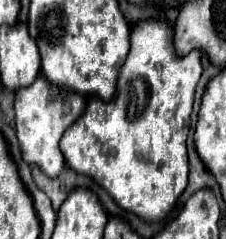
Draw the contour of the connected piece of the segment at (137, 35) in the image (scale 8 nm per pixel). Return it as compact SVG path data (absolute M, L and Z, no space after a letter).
M158 19L138 23L130 35L130 53L120 71L116 95L106 103L90 99L84 115L72 127L68 127L60 139L68 167L72 167L76 173L92 177L122 209L132 211L140 219L164 219L188 185L186 135L190 129L194 93L200 75L200 51L178 57L172 45L172 29L168 23Z

